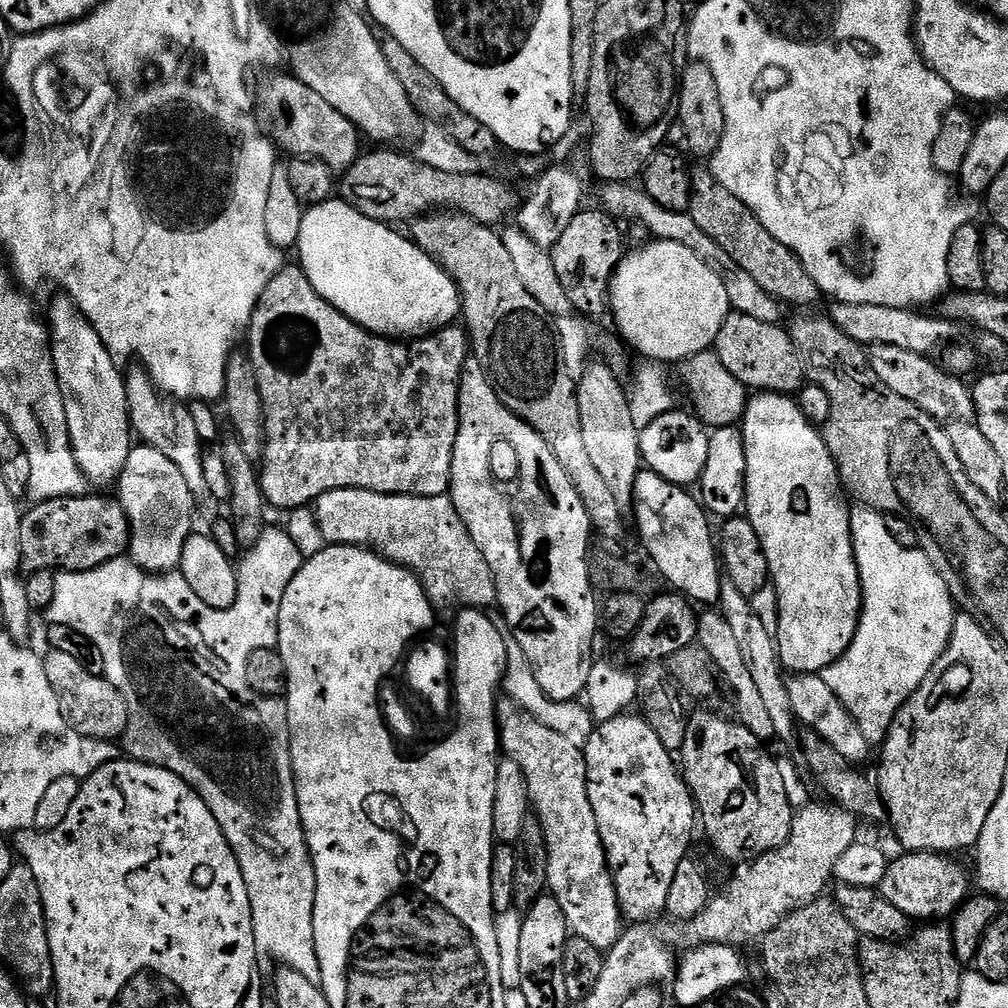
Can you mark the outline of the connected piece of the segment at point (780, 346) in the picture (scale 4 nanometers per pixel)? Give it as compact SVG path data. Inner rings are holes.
M731 311L726 322L722 322L722 330L718 330L714 351L722 366L748 390L796 394L805 383L804 363L800 361L789 329L780 324L758 322L750 314Z

